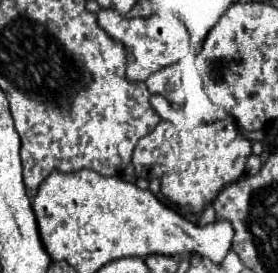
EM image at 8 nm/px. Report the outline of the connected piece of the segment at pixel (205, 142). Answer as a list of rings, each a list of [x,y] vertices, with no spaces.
[[[226,117],[216,123],[204,123],[180,139],[180,159],[178,165],[162,177],[162,193],[180,209],[202,213],[202,209],[214,201],[222,187],[240,179],[250,153],[252,143],[238,131],[234,117]]]

